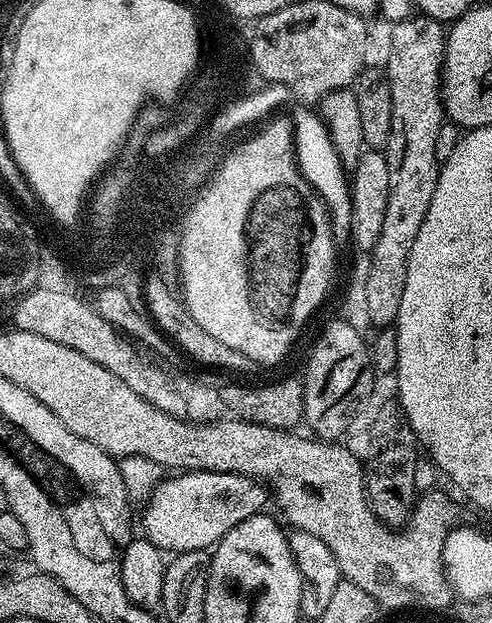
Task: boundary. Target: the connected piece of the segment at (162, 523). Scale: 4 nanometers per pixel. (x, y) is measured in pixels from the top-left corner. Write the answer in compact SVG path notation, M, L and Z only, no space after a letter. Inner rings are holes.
M181 471L176 475L166 476L153 489L148 501L144 502L145 533L144 540L155 543L163 551L172 551L174 554L209 549L222 541L243 519L251 519L262 512L267 501L267 489L262 482L254 477L244 477L241 473L202 473L200 471Z

